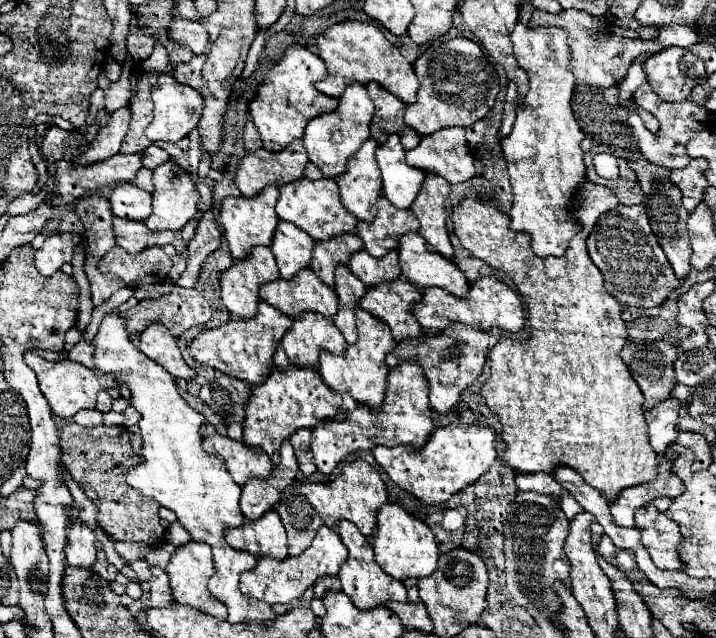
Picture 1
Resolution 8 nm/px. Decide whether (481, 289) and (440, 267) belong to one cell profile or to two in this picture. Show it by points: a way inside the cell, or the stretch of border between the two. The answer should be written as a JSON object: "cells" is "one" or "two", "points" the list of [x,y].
{"cells":"two","points":[[421,291],[423,291],[423,289],[426,288],[438,287],[450,292],[451,295],[464,297],[469,292],[469,283]]}

